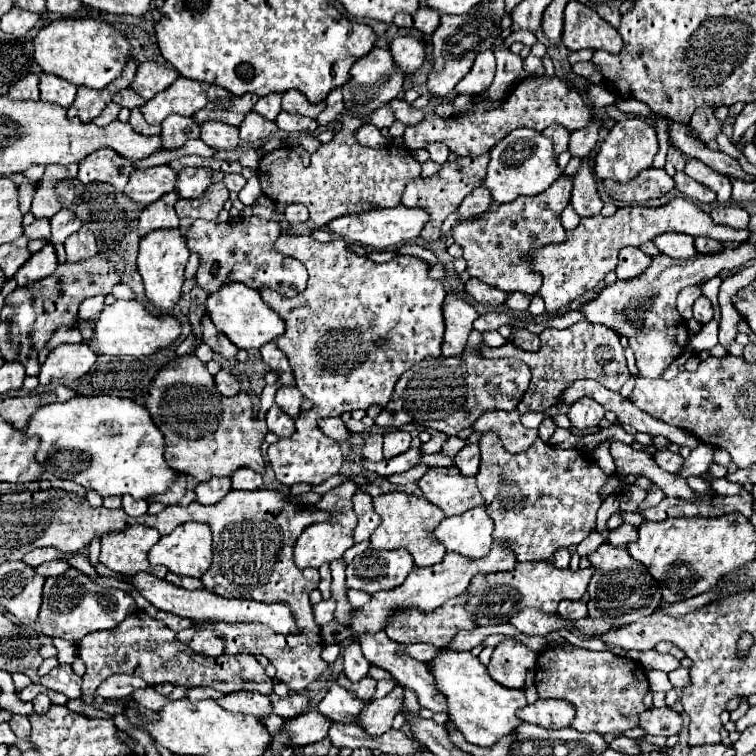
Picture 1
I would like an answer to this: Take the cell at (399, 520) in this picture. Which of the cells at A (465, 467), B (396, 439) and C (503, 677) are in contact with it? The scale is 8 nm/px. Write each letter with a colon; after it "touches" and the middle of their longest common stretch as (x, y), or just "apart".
A: apart
B: apart
C: apart

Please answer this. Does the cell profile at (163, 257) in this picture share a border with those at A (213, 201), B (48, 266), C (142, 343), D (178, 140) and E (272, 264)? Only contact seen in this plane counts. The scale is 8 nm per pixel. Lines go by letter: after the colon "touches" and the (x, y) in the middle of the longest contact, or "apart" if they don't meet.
A: touches (180, 233)
B: apart
C: touches (162, 312)
D: apart
E: touches (187, 245)

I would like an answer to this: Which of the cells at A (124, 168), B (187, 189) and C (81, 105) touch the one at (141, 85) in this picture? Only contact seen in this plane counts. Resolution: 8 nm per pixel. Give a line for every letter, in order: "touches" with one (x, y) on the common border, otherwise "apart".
A: apart
B: apart
C: touches (134, 75)

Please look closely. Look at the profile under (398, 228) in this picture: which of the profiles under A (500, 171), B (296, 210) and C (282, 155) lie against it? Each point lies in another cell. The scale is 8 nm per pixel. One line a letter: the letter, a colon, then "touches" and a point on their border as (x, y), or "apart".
A: apart
B: apart
C: touches (360, 212)

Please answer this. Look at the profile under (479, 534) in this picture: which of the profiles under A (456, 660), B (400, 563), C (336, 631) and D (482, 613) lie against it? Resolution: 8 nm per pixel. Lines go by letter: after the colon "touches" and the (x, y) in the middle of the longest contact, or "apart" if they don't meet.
A: apart
B: apart
C: touches (471, 557)
D: apart

